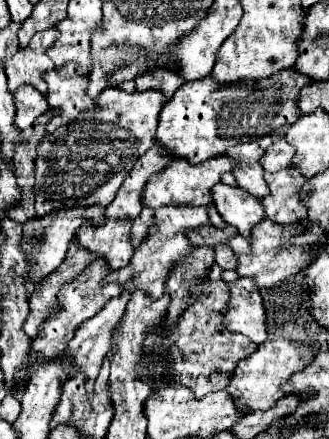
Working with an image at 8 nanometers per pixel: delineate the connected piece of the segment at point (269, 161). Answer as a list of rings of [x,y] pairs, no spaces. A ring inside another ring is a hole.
[[[278,139],[274,141],[272,147],[266,149],[266,155],[262,157],[260,163],[268,173],[276,173],[280,169],[290,167],[292,157],[294,157],[294,147],[290,147],[290,143],[286,143],[284,139]]]

